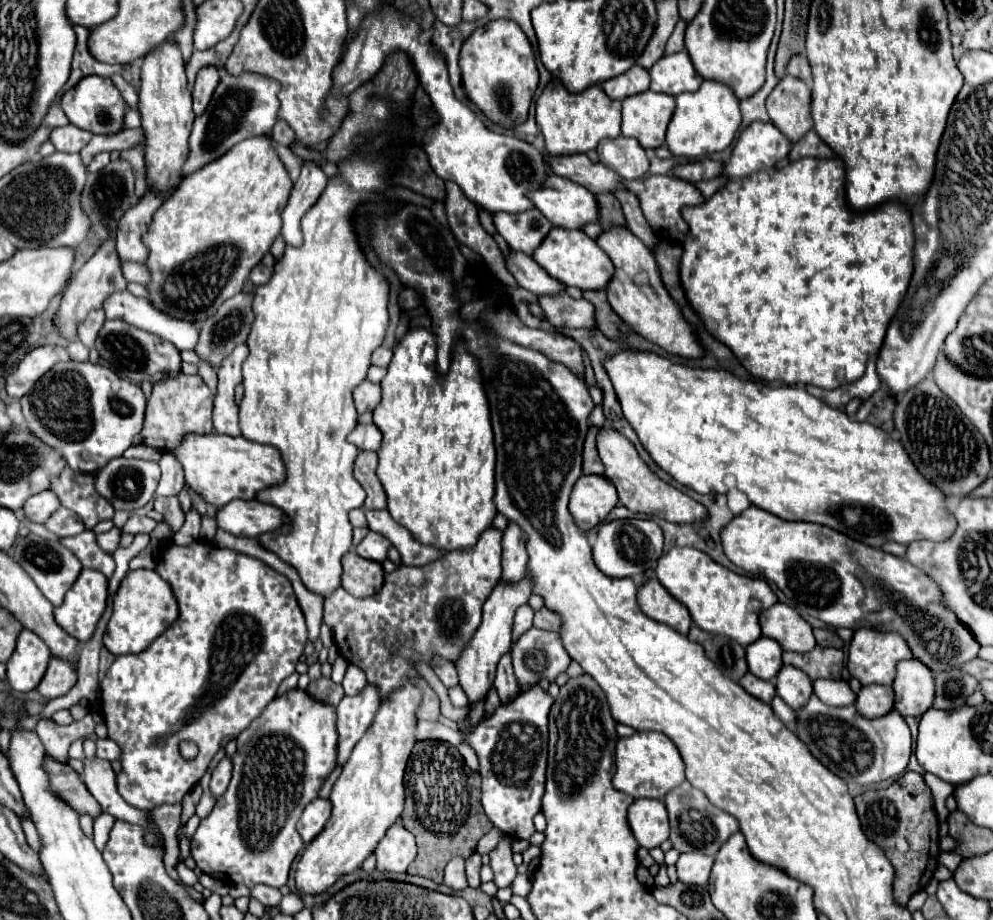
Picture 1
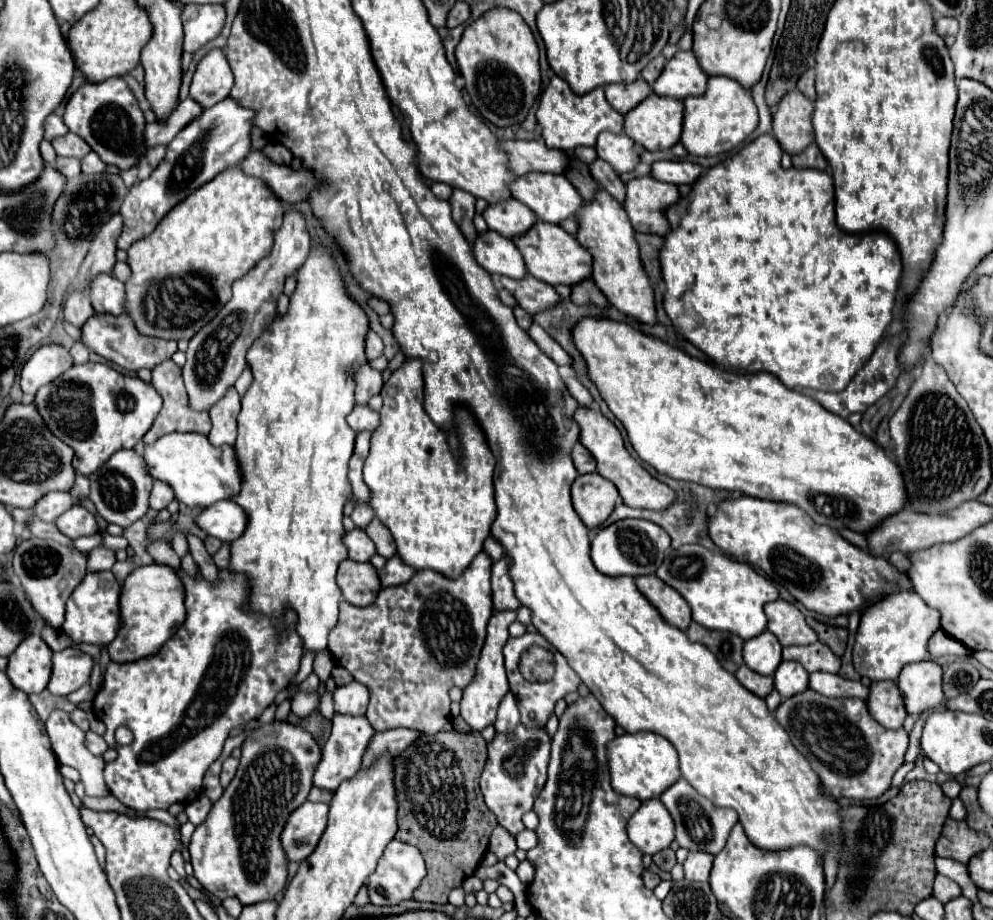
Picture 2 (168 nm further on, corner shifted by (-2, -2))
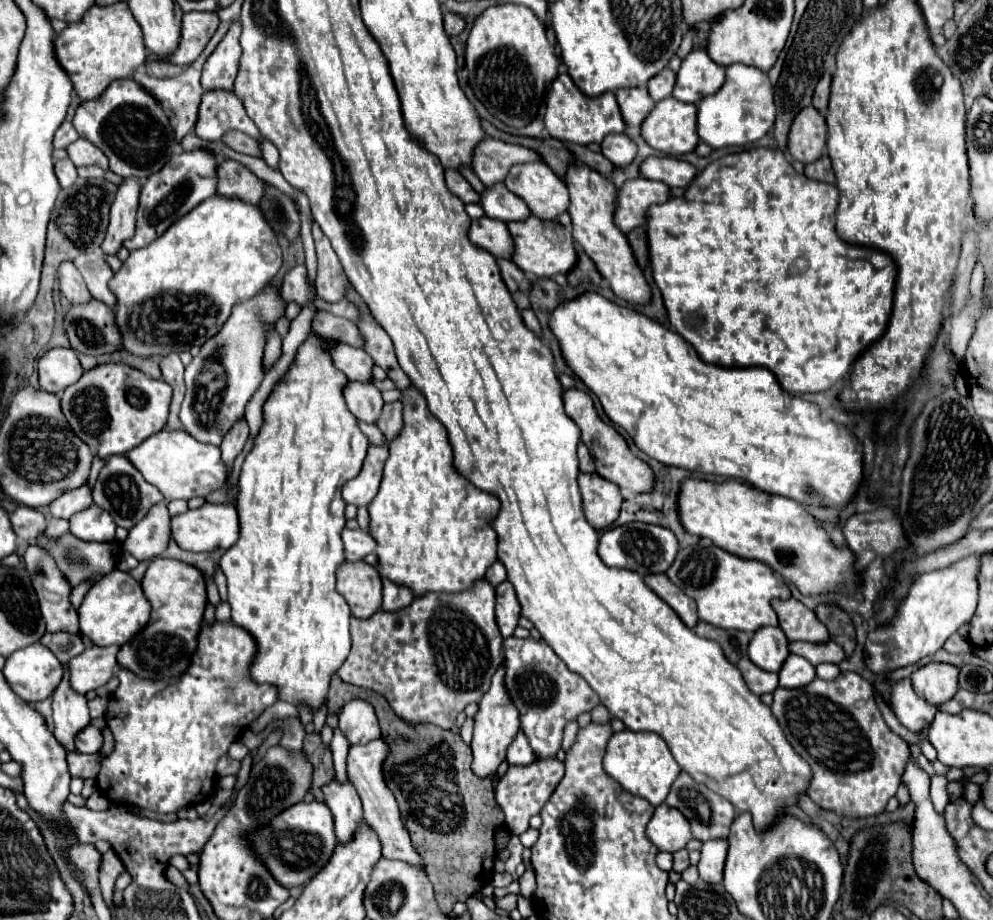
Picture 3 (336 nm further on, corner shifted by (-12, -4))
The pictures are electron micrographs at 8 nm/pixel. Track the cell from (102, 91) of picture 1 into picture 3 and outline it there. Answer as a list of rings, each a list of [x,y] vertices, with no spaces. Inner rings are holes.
[[[118,79],[94,101],[84,101],[74,115],[74,129],[80,137],[98,145],[110,159],[110,171],[120,177],[146,179],[160,171],[176,151],[174,131],[162,105],[136,81]]]

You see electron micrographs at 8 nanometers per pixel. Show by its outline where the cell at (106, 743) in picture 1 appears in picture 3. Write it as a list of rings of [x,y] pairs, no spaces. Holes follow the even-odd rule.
[[[92,723],[84,727],[76,737],[76,747],[80,753],[98,753],[102,747],[102,733]]]

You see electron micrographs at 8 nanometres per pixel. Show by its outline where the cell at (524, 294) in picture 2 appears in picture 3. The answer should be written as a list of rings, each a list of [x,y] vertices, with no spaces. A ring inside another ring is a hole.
[[[496,259],[496,261],[500,267],[500,275],[512,293],[514,291],[524,291],[524,293],[530,291],[530,279],[526,279],[524,273],[520,269],[516,269],[516,265],[512,261],[508,261],[508,259]]]

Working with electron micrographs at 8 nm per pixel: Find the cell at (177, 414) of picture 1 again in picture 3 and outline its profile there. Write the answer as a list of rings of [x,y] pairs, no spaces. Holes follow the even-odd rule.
[[[176,353],[164,357],[164,361],[160,361],[160,369],[162,369],[162,379],[168,381],[174,389],[174,397],[172,397],[172,405],[170,405],[170,417],[168,417],[168,429],[180,429],[180,421],[178,421],[178,411],[180,411],[180,403],[184,399],[184,365],[180,361],[180,357]]]

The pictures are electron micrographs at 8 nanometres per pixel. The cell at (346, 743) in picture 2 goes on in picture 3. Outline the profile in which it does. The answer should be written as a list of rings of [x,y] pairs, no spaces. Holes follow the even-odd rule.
[[[332,781],[324,787],[326,805],[332,811],[334,825],[336,825],[336,839],[338,843],[348,843],[356,835],[362,819],[362,805],[356,789],[350,783],[340,785]]]

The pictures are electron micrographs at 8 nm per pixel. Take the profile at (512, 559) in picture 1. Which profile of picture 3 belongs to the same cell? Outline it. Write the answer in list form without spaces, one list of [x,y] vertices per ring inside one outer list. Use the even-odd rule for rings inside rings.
[[[508,581],[496,587],[496,623],[500,635],[506,639],[514,633],[520,619],[520,605],[516,601],[516,593]]]

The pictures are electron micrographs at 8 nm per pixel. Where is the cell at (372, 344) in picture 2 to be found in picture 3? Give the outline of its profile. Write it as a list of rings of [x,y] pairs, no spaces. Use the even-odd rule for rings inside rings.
[[[316,309],[314,319],[312,319],[312,331],[320,333],[326,339],[330,337],[334,341],[344,341],[352,347],[362,347],[364,345],[364,341],[360,337],[360,331],[356,329],[354,321],[336,317],[336,315],[332,315],[330,311],[324,311],[324,309]]]

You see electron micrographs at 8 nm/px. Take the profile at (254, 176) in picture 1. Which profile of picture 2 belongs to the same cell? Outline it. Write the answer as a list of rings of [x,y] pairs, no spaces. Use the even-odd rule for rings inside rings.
[[[240,167],[224,169],[168,211],[148,237],[138,239],[128,249],[132,277],[126,283],[126,315],[134,319],[138,331],[144,335],[176,341],[190,339],[230,301],[232,283],[242,279],[246,271],[270,253],[272,231],[282,223],[282,215],[280,197],[260,177],[248,177]]]

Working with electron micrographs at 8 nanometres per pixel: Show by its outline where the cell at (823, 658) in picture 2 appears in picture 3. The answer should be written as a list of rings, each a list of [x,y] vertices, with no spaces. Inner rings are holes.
[[[794,641],[788,645],[788,649],[790,649],[790,653],[808,659],[812,665],[820,665],[820,663],[836,663],[838,665],[844,659],[844,649],[840,645],[836,645],[834,641],[826,641],[826,643]]]

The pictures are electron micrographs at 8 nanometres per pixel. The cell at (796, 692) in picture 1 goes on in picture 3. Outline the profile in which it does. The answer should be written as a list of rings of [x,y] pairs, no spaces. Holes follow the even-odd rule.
[[[788,655],[782,669],[778,671],[778,677],[780,677],[780,687],[792,689],[792,687],[808,685],[816,677],[816,673],[814,673],[814,665],[804,657]]]

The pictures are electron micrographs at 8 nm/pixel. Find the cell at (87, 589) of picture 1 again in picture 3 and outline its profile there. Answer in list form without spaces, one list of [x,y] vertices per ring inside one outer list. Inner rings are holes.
[[[114,569],[108,577],[102,577],[88,591],[80,607],[80,633],[86,635],[94,645],[124,645],[134,637],[150,619],[150,603],[140,587],[140,583],[120,569]]]

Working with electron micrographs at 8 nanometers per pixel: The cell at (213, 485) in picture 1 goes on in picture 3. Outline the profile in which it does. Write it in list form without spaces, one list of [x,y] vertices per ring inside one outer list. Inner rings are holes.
[[[162,429],[160,433],[148,437],[144,443],[134,447],[126,457],[144,475],[148,483],[152,483],[160,489],[160,493],[164,493],[168,501],[206,497],[206,493],[220,489],[226,479],[220,449],[214,445],[204,445],[194,437],[188,437],[188,433],[184,431]]]

